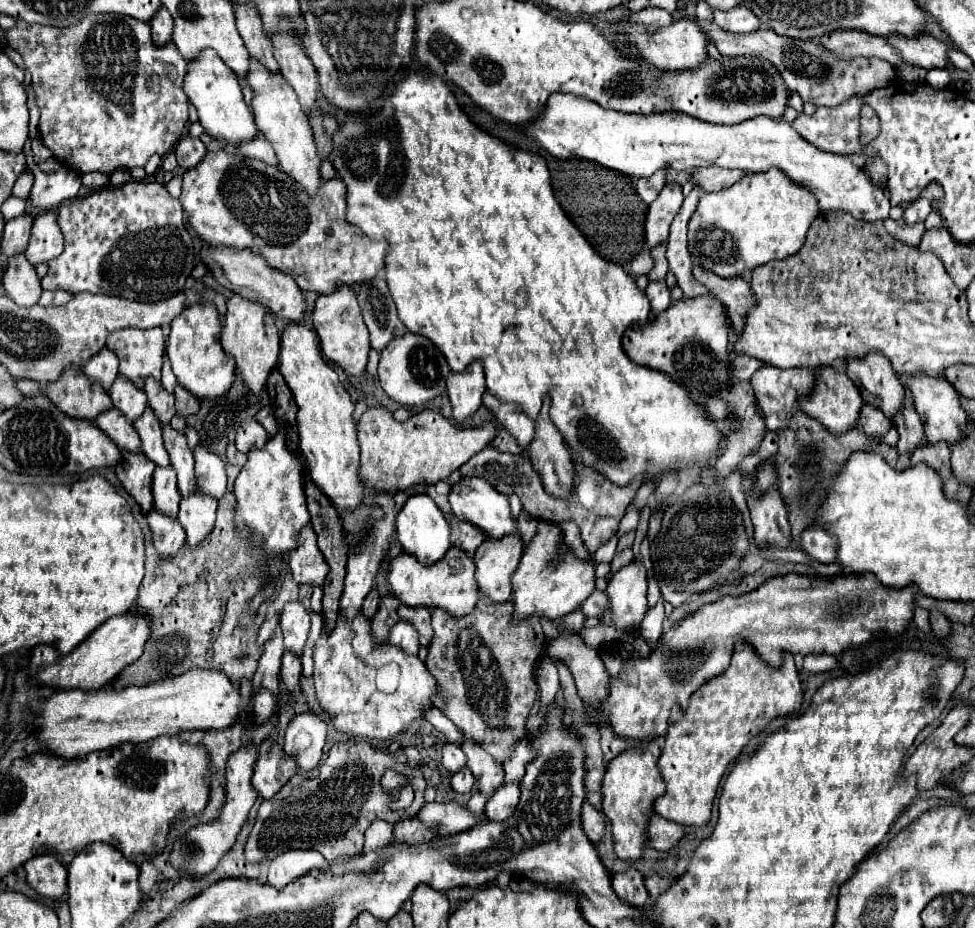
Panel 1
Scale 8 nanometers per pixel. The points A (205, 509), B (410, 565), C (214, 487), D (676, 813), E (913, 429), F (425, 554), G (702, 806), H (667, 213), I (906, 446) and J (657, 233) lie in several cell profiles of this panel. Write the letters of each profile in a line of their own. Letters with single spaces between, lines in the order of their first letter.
A
B
C
D G
E I
F
H J

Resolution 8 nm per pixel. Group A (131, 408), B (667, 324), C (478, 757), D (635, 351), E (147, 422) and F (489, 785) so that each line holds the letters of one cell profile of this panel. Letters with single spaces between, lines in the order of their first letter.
A
B D
C F
E

